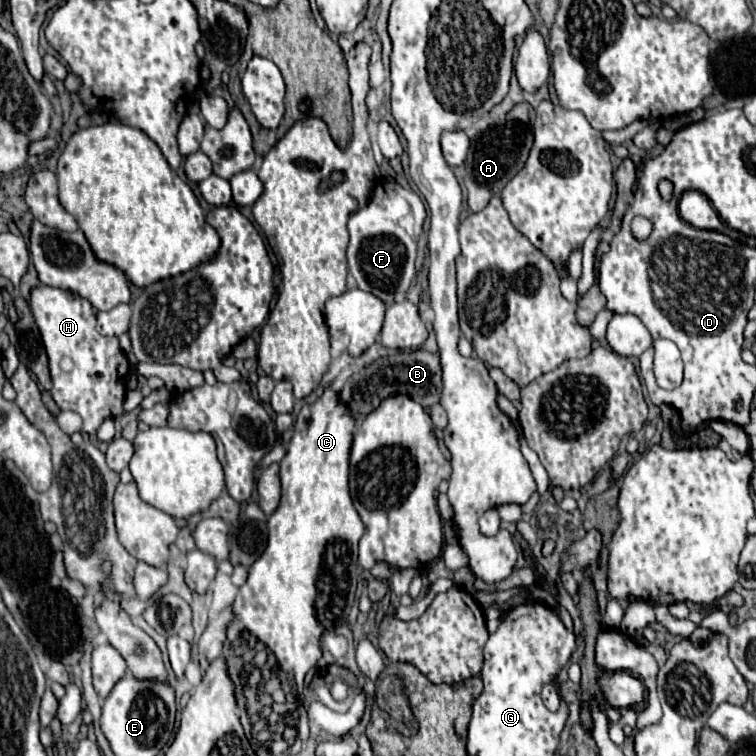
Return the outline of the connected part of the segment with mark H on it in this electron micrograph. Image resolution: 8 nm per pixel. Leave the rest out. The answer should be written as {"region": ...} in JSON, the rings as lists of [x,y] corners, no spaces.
{"region":[[[40,284],[38,288],[32,290],[30,308],[34,314],[36,326],[40,330],[46,354],[48,354],[50,378],[52,378],[50,394],[52,394],[54,402],[60,406],[60,410],[74,410],[82,416],[82,434],[94,434],[106,418],[112,418],[112,420],[120,418],[122,406],[124,406],[124,396],[126,396],[126,376],[130,372],[130,364],[118,344],[118,338],[106,338],[106,336],[98,334],[96,314],[94,314],[92,304],[66,290]]]}

